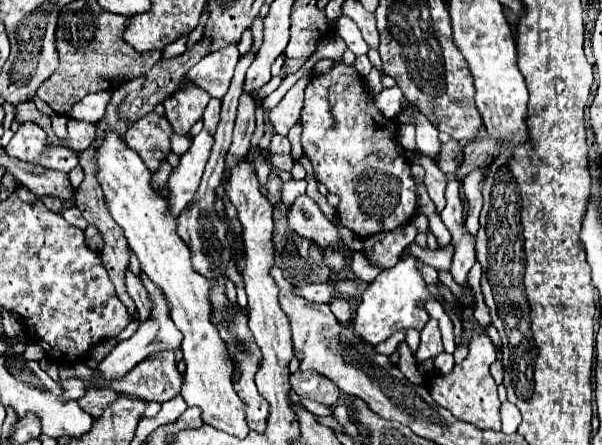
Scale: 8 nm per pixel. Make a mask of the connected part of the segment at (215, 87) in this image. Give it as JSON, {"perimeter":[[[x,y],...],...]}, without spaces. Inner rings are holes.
{"perimeter":[[[237,45],[225,47],[225,51],[217,51],[213,55],[205,55],[195,67],[191,67],[191,71],[187,71],[177,89],[185,89],[189,83],[193,83],[195,87],[207,91],[213,99],[223,101],[233,79],[237,59],[239,59]]]}

